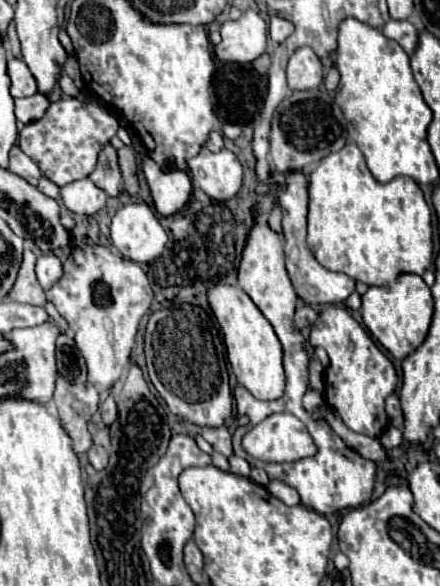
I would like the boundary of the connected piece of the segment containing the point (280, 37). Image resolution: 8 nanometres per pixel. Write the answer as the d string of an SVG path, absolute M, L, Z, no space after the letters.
M271 16L269 36L271 36L275 42L283 42L291 32L293 32L293 24L291 24L289 20L279 18L279 16Z

